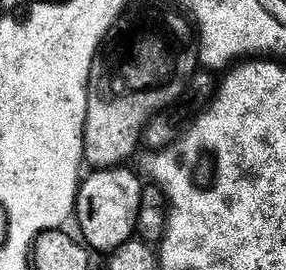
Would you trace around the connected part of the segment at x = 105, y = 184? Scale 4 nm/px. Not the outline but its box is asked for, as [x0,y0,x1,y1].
[74,166,144,253]

